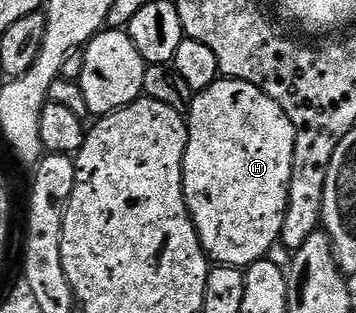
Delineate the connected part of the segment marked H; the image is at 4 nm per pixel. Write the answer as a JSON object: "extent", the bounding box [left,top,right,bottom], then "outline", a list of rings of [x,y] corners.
{"extent":[184,77,296,269],"outline":[[[227,77],[217,79],[214,85],[210,85],[205,91],[199,92],[193,98],[192,105],[186,112],[186,122],[188,125],[188,144],[184,154],[184,200],[188,206],[188,216],[192,218],[192,224],[196,226],[196,232],[200,238],[200,244],[204,247],[205,255],[213,264],[247,269],[251,263],[257,263],[259,259],[265,258],[267,251],[278,242],[282,233],[282,221],[288,204],[288,190],[290,189],[292,166],[294,165],[294,141],[296,140],[294,124],[290,121],[290,117],[286,117],[286,113],[282,113],[280,106],[265,91],[246,81]]]}

